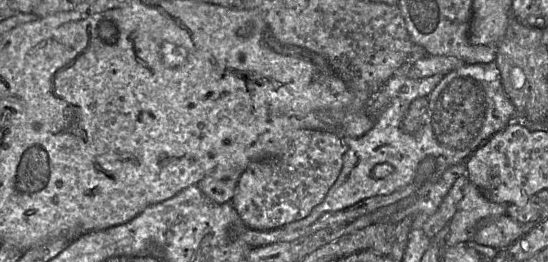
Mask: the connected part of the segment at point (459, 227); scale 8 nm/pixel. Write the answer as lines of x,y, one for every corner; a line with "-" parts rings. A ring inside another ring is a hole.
470,181
463,188
463,197
456,212
448,223
448,236
445,246
454,246
460,242
473,241
479,225
488,220
506,214
507,205
489,201

